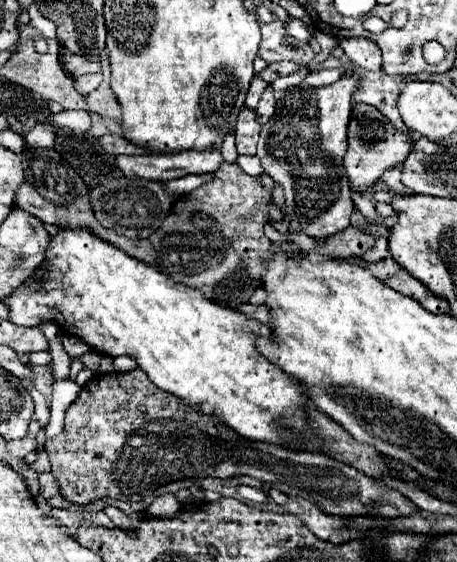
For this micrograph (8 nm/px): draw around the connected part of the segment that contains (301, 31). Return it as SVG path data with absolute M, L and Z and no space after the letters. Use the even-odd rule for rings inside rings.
M291 18L289 24L285 24L285 30L287 30L289 36L293 36L293 38L297 38L301 42L307 42L313 36L313 30L305 22L301 22L297 18Z

